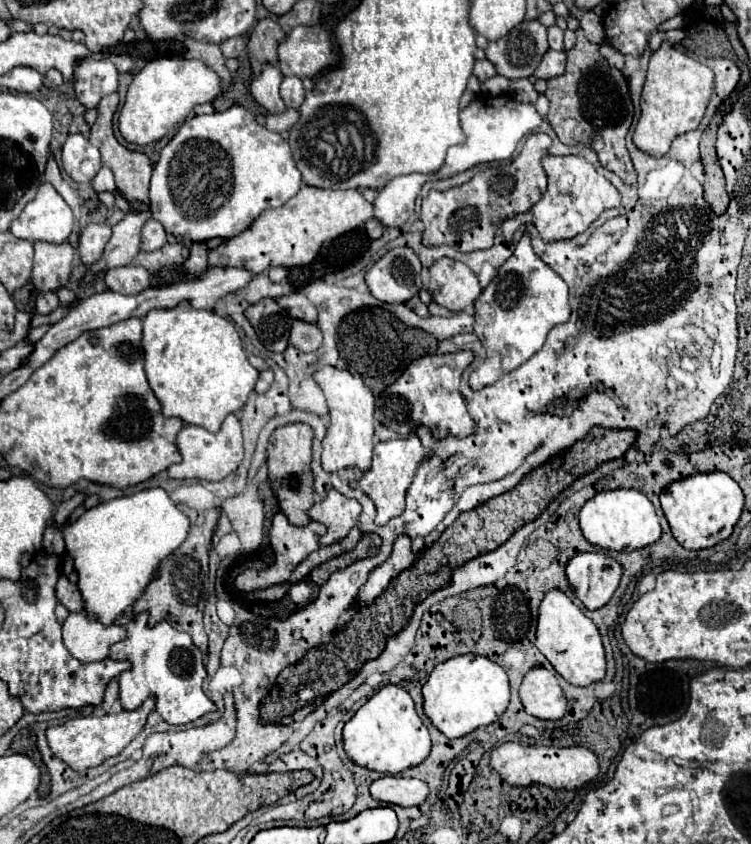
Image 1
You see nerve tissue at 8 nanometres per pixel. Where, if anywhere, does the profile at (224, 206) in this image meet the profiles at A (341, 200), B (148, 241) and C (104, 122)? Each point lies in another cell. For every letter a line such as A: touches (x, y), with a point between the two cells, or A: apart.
A: touches (261, 212)
B: touches (160, 224)
C: touches (149, 183)

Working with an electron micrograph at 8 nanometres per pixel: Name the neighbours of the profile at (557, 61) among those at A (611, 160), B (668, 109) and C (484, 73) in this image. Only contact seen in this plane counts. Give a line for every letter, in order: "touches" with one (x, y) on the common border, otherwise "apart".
A: touches (565, 67)
B: apart
C: apart

